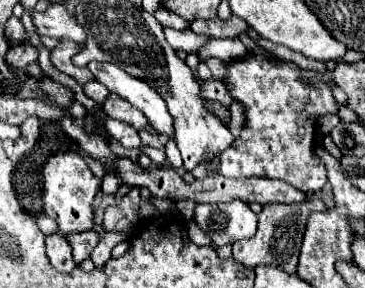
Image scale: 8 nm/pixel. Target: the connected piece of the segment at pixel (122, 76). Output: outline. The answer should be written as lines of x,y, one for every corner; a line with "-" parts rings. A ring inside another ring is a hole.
89,62
87,68
97,82
139,108
159,134
173,138
173,116
169,116
165,100
145,80
127,74
111,62

